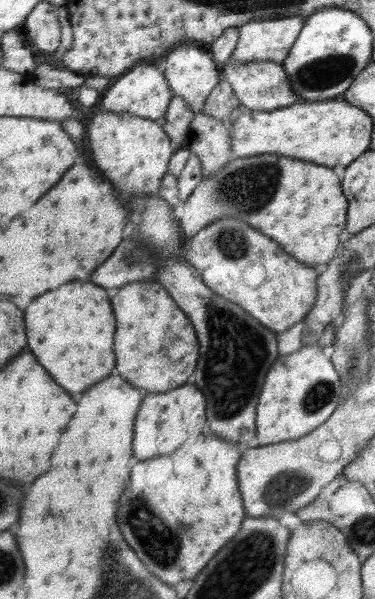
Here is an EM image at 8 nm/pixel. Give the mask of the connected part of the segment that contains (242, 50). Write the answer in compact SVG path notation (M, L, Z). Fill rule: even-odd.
M304 18L248 21L238 27L237 44L230 58L240 63L268 61L281 64L298 36Z

